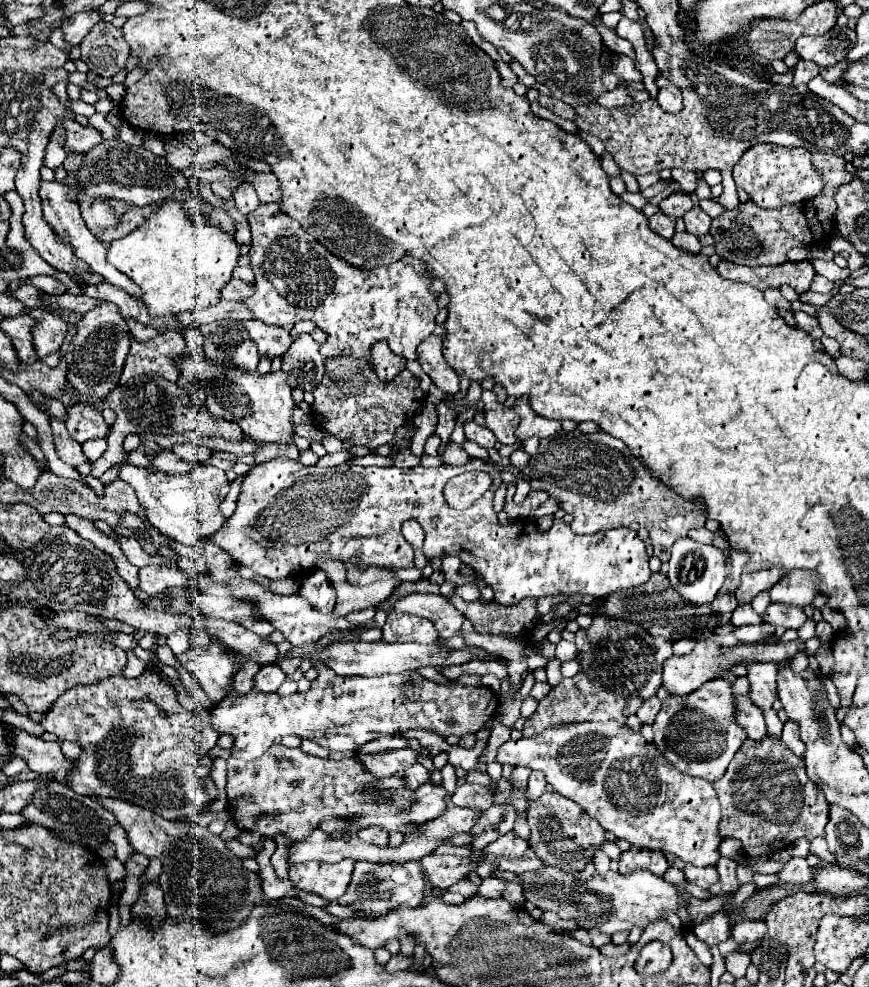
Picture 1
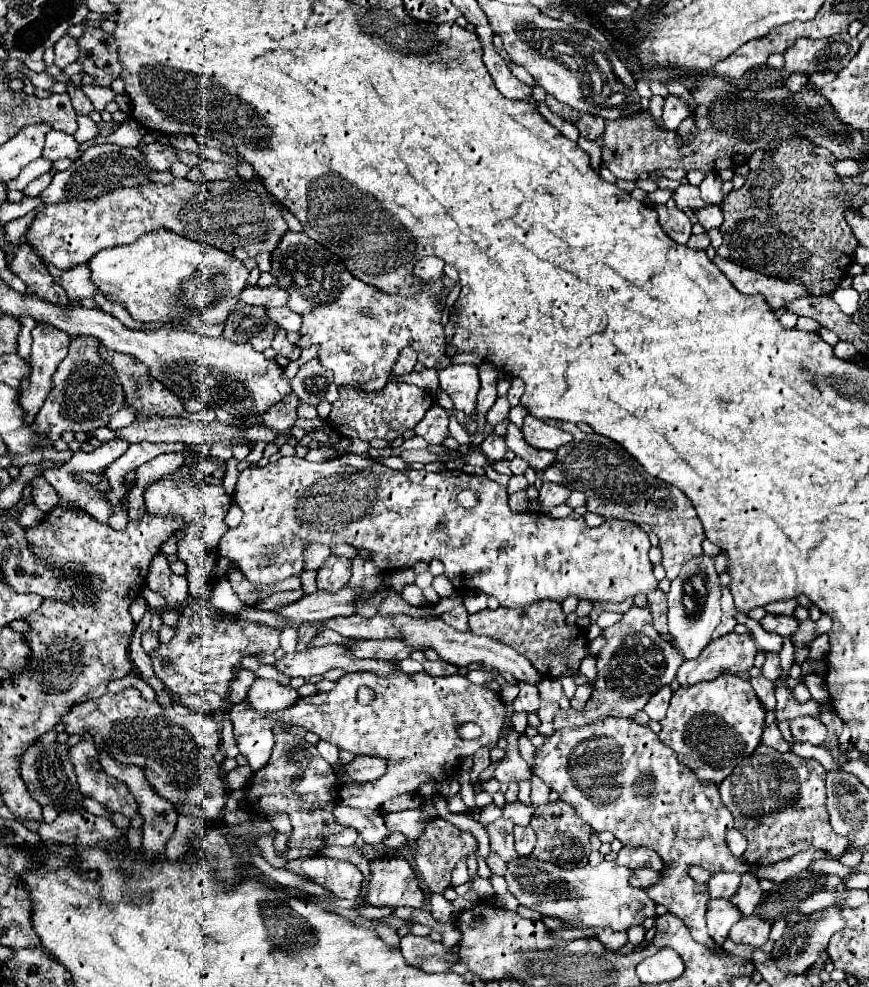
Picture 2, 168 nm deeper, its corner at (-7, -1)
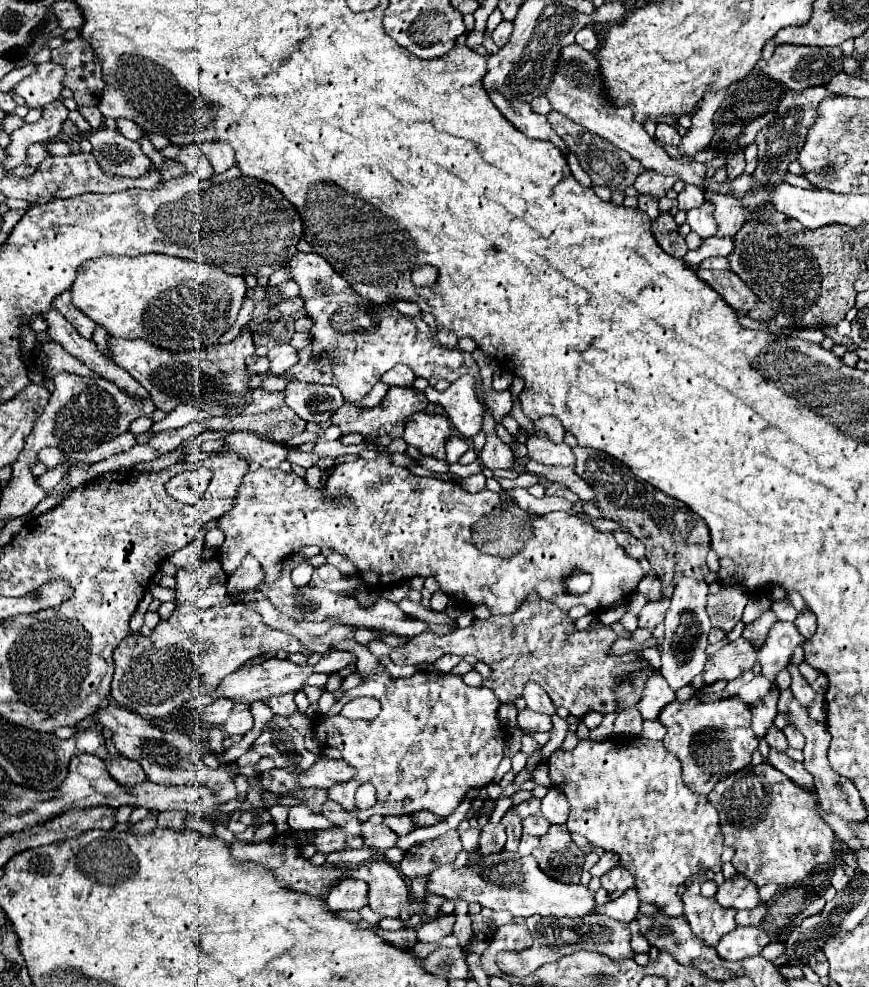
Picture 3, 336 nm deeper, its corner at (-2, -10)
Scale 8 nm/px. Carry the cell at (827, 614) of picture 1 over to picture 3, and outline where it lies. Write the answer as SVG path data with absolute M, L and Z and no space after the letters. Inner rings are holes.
M777 622L773 630L769 630L765 644L759 650L759 664L763 670L763 676L773 680L777 672L781 672L795 646L805 644L807 640L797 632L793 622Z

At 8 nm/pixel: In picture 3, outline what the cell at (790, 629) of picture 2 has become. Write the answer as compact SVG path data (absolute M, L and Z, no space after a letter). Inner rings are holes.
M767 610L767 612L763 612L755 622L751 622L751 624L747 624L745 626L745 630L743 630L743 638L747 638L753 646L763 646L763 642L767 640L767 634L769 634L769 630L771 630L771 626L777 622L777 616L771 612L771 610Z

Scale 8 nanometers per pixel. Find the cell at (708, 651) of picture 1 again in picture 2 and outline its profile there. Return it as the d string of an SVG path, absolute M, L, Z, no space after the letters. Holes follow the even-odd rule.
M728 633L710 641L710 645L694 661L684 661L678 669L680 687L702 681L714 681L720 675L740 675L754 667L758 647L750 635Z

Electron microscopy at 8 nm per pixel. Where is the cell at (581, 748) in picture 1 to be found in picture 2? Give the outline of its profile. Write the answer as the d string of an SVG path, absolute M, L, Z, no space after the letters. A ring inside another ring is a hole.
M604 717L570 731L554 731L546 737L544 745L536 749L532 773L548 783L552 791L560 793L560 799L570 803L594 831L612 831L624 845L654 849L664 863L672 863L672 867L662 871L662 881L648 889L648 895L656 903L664 905L670 913L680 917L690 929L694 941L706 945L718 957L730 957L726 949L710 941L706 929L704 913L710 899L707 885L694 883L686 873L690 865L700 865L710 873L746 873L750 869L750 865L742 857L734 857L726 845L726 833L734 827L734 819L732 813L722 805L716 783L696 779L686 765L680 765L676 753L666 747L648 725L638 725L634 719L626 717Z

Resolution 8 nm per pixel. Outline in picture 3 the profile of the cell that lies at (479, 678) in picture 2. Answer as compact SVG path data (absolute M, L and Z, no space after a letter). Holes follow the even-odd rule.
M529 594L529 598L511 616L491 616L486 620L475 618L469 628L458 628L445 636L423 632L411 638L405 648L392 649L389 656L399 666L403 664L415 666L423 662L435 662L443 654L454 654L462 658L464 654L471 654L491 668L491 676L483 680L483 686L493 690L503 704L515 702L523 694L523 686L527 682L537 682L551 696L555 706L565 706L571 712L571 716L583 718L587 712L593 712L593 710L599 714L609 714L617 710L617 696L613 696L613 686L619 686L623 680L617 666L633 664L639 660L635 652L629 652L625 656L611 656L609 652L617 638L619 636L611 630L611 626L605 626L605 624L599 624L599 628L577 630L575 622L567 616L567 612L559 610L551 602L545 602L543 598L537 598L537 594Z

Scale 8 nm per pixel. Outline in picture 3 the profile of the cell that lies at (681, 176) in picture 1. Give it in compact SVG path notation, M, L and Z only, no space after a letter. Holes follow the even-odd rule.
M705 192L705 198L715 204L713 216L719 226L717 236L721 236L721 238L735 236L737 230L741 230L741 226L749 220L749 212L737 198L729 198L729 196L713 194L713 192Z

